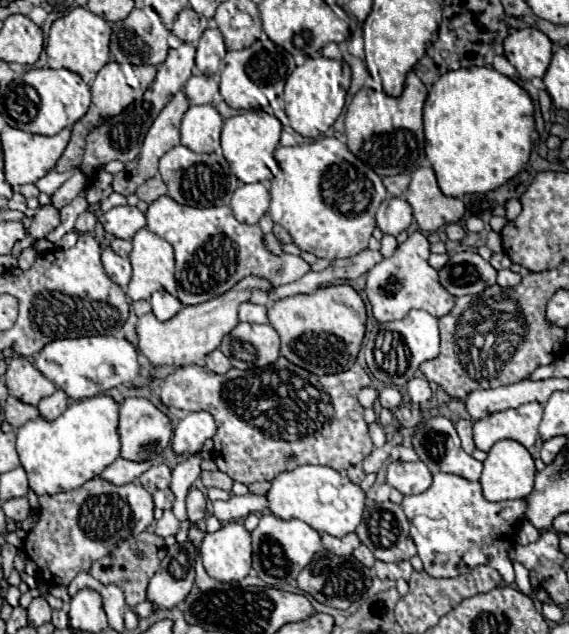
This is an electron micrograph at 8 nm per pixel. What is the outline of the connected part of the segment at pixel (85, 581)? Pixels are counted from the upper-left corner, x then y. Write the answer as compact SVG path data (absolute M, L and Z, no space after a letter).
M80 573L80 575L76 575L76 579L68 585L68 593L70 593L70 595L76 595L80 589L86 589L86 587L100 591L102 583L100 583L98 579L94 579L90 573Z

